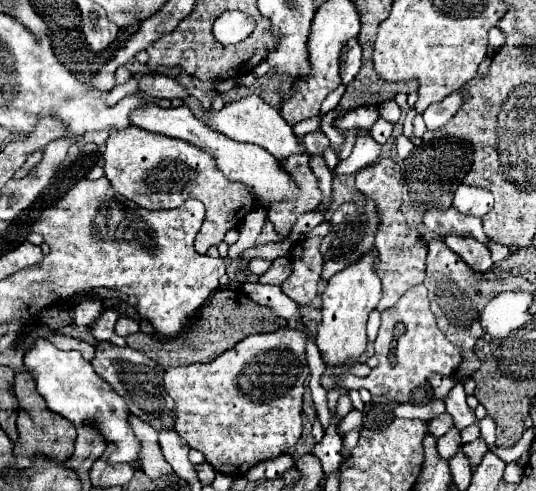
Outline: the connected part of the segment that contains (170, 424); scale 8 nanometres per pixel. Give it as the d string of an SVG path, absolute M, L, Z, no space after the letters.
M100 342L92 366L126 400L136 418L148 422L156 432L160 432L160 428L174 430L174 404L164 392L164 368L160 368L156 360L150 360L134 348L118 348L112 342Z

